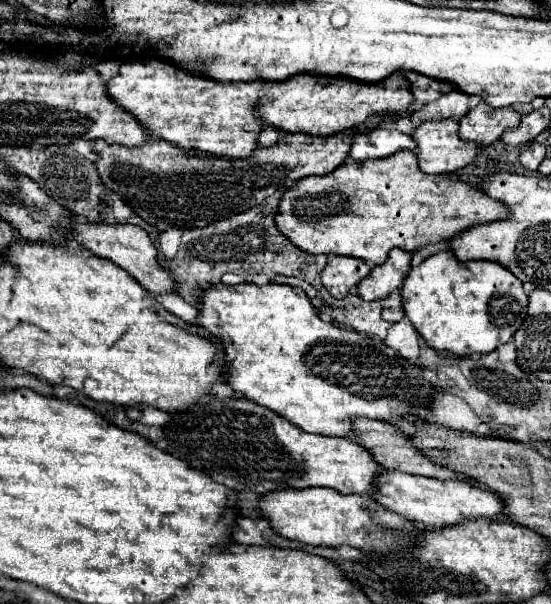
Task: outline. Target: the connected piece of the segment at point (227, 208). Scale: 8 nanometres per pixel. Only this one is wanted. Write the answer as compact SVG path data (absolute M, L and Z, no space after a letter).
M371 117L365 125L337 133L331 137L313 137L307 133L285 133L273 147L257 147L247 159L227 159L215 155L191 155L181 147L175 147L163 139L151 139L141 147L107 145L97 139L91 141L97 155L95 167L107 189L117 193L125 205L141 215L157 231L169 227L193 229L207 227L217 219L225 219L243 213L281 187L291 187L295 181L309 175L327 175L339 167L349 151L349 137L355 131L371 131L379 125L377 117Z

